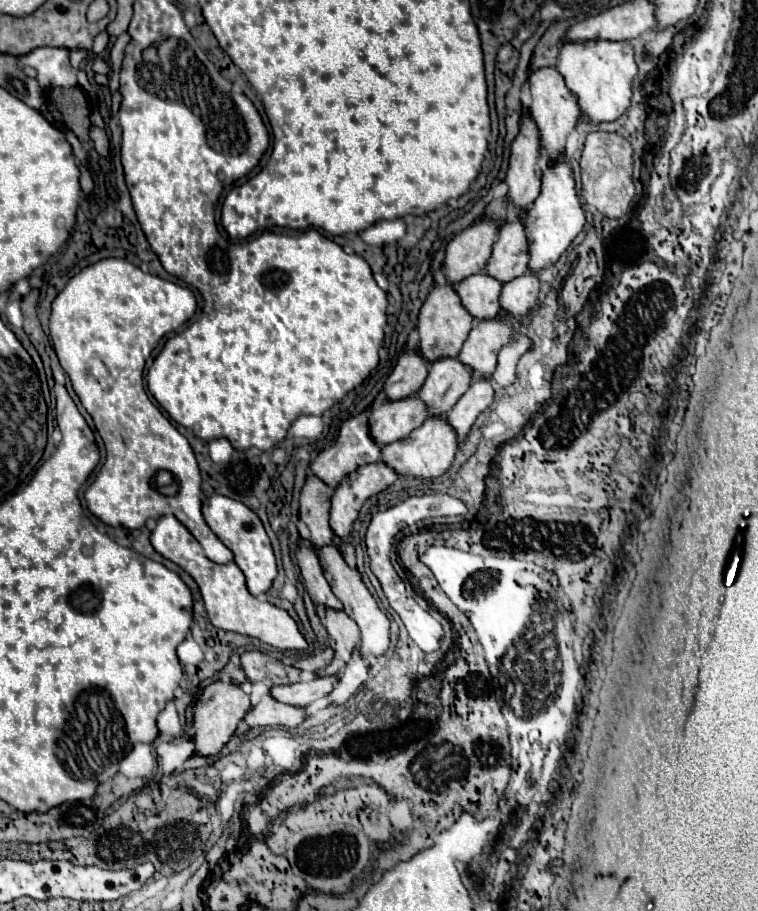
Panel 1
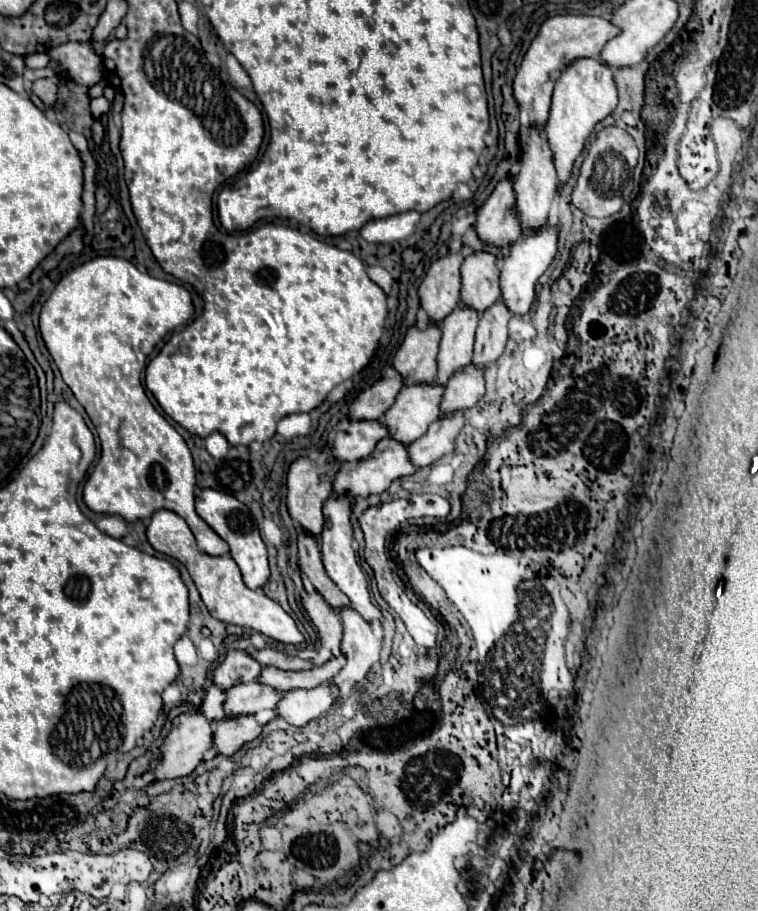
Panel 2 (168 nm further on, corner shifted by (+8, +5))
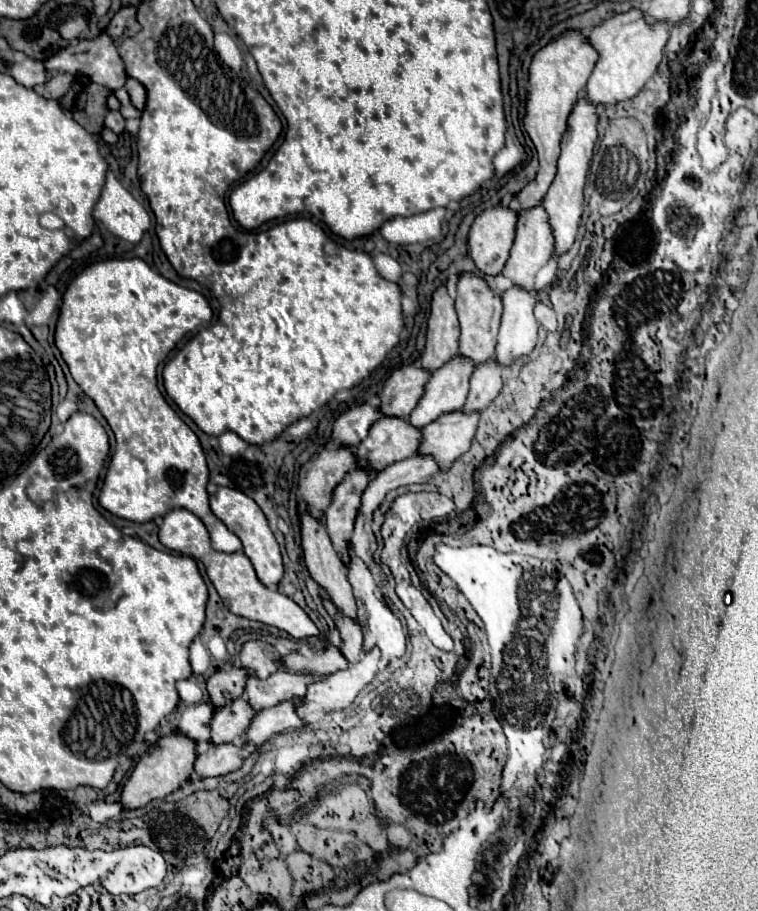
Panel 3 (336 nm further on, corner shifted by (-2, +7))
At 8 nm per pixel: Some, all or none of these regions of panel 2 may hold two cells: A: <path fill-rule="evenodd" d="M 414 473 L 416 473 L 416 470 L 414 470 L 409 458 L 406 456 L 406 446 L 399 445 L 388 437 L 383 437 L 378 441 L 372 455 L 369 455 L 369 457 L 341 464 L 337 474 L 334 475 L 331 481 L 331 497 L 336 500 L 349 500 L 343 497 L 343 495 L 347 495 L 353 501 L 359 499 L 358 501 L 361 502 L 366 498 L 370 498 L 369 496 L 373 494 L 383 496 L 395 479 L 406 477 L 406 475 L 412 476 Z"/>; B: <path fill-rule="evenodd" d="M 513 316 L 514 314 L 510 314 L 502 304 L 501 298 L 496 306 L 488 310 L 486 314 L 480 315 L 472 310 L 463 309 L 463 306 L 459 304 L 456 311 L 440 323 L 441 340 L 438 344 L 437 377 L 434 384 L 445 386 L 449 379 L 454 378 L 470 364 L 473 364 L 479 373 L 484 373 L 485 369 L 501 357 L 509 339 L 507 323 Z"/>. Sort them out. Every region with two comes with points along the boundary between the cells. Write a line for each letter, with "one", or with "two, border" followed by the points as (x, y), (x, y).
A: one
B: two, border (479, 315), (474, 332), (472, 363)

